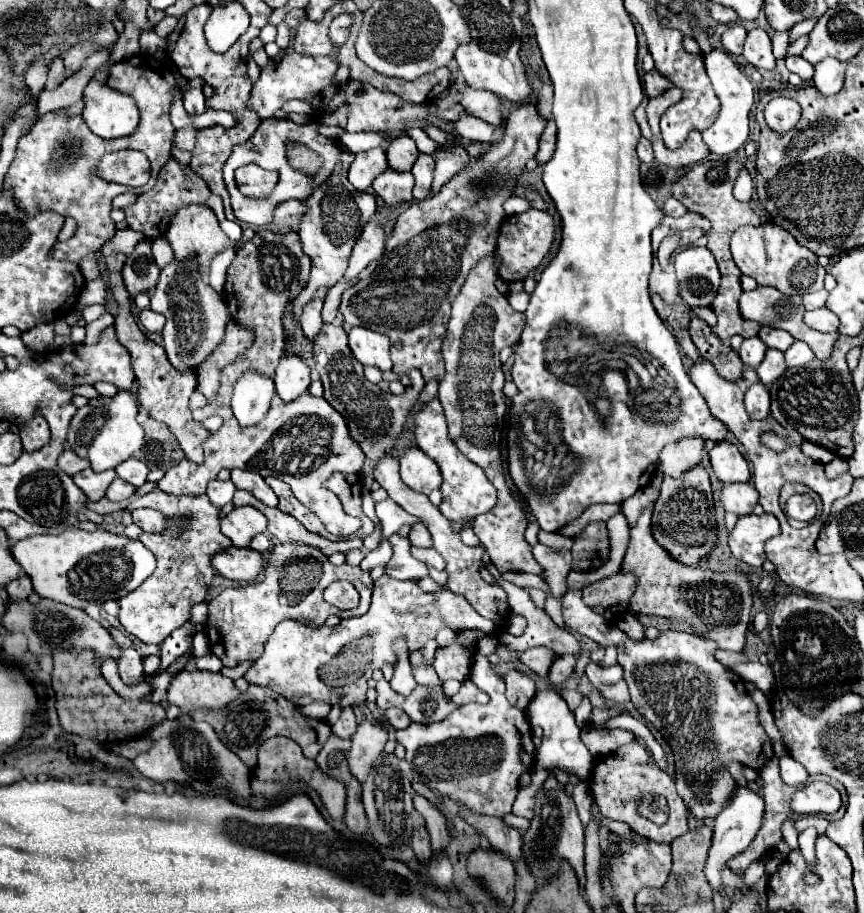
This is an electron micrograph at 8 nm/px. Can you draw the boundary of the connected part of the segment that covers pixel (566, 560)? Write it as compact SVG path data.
M536 543L532 547L534 559L542 565L544 569L544 581L550 585L550 593L554 597L562 597L566 593L566 575L570 571L572 555L568 549L552 549L544 547L542 543Z

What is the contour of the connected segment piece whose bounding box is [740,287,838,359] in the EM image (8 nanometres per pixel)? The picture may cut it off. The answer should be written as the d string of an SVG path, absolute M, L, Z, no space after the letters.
M756 287L754 291L742 293L742 297L740 297L740 313L742 313L744 319L752 319L752 321L758 321L760 325L768 325L768 327L788 331L794 339L800 339L800 341L808 343L818 359L828 359L830 357L832 345L834 345L834 341L838 337L838 333L828 335L828 333L820 333L820 331L814 331L808 325L804 325L804 321L802 321L802 313L804 313L802 299L798 295L786 297L774 287Z

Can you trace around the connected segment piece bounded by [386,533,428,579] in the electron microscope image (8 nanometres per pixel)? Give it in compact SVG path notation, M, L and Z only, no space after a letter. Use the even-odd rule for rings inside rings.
M394 533L390 537L390 543L394 549L394 557L386 569L386 573L390 577L394 577L394 579L424 579L428 575L428 567L410 555L412 545L408 537Z

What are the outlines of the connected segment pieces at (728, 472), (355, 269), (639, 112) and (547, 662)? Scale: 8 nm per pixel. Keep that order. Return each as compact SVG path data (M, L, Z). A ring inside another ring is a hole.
M722 441L722 443L714 445L714 449L710 451L710 463L712 463L716 477L722 483L734 483L734 481L748 481L750 479L750 469L748 469L744 455L730 441Z
M370 221L370 223L364 227L360 239L356 241L356 245L354 245L354 249L352 249L350 265L348 265L346 273L344 273L344 279L346 279L346 281L356 281L356 279L358 279L358 273L360 273L364 267L368 267L368 263L370 263L372 259L376 259L376 257L382 255L384 243L386 243L386 233L380 229L378 223Z
M646 99L640 103L640 107L636 109L636 121L638 121L638 125L640 125L640 129L642 129L642 135L646 137L646 139L650 139L652 135L650 135L650 125L648 125L648 121L646 121Z
M542 646L530 648L520 655L520 661L526 663L540 677L548 677L548 671L550 671L554 659L556 659L554 652Z

